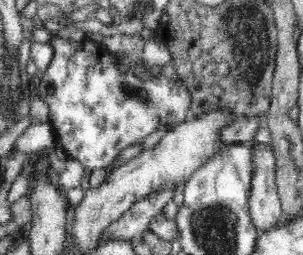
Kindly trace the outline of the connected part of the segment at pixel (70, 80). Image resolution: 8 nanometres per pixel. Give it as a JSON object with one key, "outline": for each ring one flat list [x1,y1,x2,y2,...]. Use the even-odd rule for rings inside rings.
{"outline":[[49,40,54,56,42,75,38,94,48,105,50,121,57,135,57,146,76,158,84,170,108,166,126,146,144,142,158,128,172,129,185,121,191,96,184,84,172,84,168,78,143,80,124,72,112,54,100,42]]}

